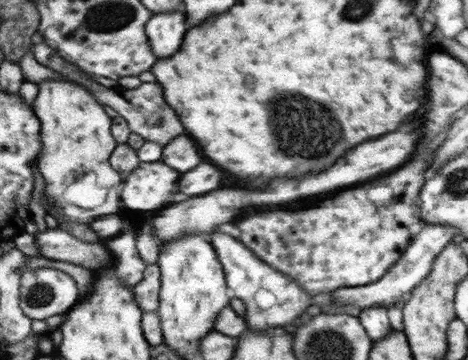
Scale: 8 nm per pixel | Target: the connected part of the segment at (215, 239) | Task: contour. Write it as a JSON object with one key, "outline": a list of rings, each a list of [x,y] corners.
{"outline":[[[219,227],[209,234],[208,239],[223,264],[223,273],[226,274],[232,297],[240,299],[245,305],[247,329],[263,331],[271,327],[289,325],[297,315],[301,315],[309,307],[309,295],[301,291],[295,281],[287,279],[278,270],[271,269],[270,265],[265,265],[261,259],[257,259],[257,255],[237,241],[232,233],[223,233]]]}

